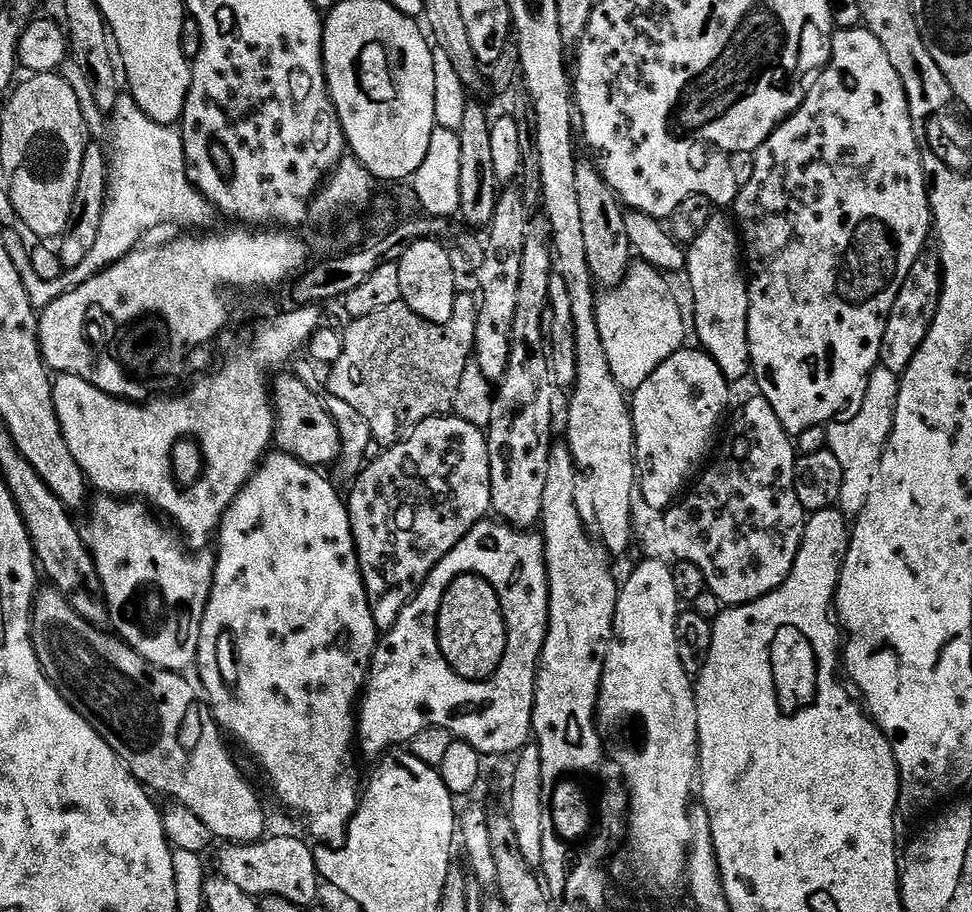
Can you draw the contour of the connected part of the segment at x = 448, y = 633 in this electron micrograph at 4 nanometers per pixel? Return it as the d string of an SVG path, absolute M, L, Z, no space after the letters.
M472 573L459 576L444 591L439 607L436 637L447 664L463 680L479 683L491 679L505 656L508 645L506 620L502 604L492 584Z

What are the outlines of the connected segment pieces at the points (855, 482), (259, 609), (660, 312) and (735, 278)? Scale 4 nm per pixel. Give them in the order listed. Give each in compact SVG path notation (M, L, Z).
M878 366L872 371L872 377L868 379L868 389L864 399L859 401L855 409L856 417L846 421L845 424L832 422L827 425L827 451L832 452L834 458L838 458L844 475L844 489L838 507L849 518L860 515L876 484L876 474L880 471L880 459L884 456L884 447L892 436L899 393L900 376Z
M276 450L265 456L264 463L250 477L248 485L236 495L218 529L220 552L215 553L216 572L212 575L212 589L200 623L195 667L200 668L200 680L208 691L207 699L211 701L210 711L215 716L216 723L256 759L256 764L264 771L273 794L290 811L308 819L308 828L312 831L313 838L320 840L316 842L324 846L339 846L348 835L348 823L354 818L362 795L362 780L360 784L360 772L356 769L352 748L354 752L354 745L358 740L358 701L364 685L368 683L368 670L372 666L372 655L376 653L378 633L362 582L345 497L336 493L335 486L324 475L323 471Z
M643 262L633 263L628 269L626 278L620 283L619 288L605 291L596 302L596 317L598 318L598 334L602 334L602 346L606 346L606 362L610 362L610 370L618 382L618 386L625 393L632 394L668 358L685 347L684 339L690 336L690 328L684 325L686 312L680 309L672 288L667 284L665 273L651 268Z
M731 215L710 217L705 222L704 229L693 238L692 245L687 245L687 276L688 284L692 287L692 312L690 308L690 316L691 319L692 316L696 319L694 336L700 339L699 347L712 356L729 382L749 379L752 371L752 359L748 345L748 281L746 268L742 263L742 237Z

